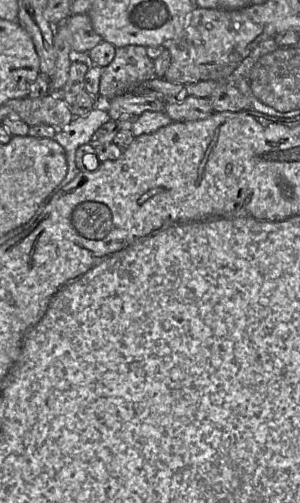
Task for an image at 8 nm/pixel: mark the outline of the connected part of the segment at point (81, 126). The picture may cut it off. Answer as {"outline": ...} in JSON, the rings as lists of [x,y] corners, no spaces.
{"outline":[[[94,108],[83,117],[74,117],[73,120],[62,129],[58,129],[53,139],[65,150],[68,170],[60,188],[70,183],[79,173],[75,162],[75,153],[78,147],[90,144],[93,134],[106,122],[110,121],[106,110]]]}

